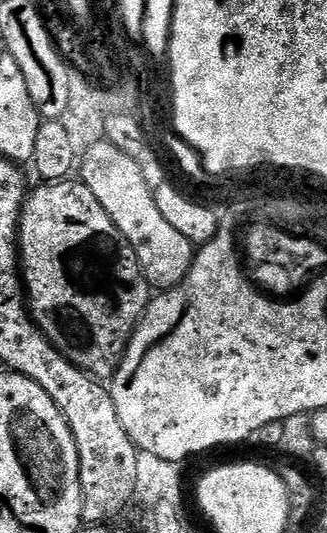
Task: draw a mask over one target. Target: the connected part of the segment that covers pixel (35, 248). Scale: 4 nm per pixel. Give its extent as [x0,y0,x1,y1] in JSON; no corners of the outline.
[18,179,152,382]

